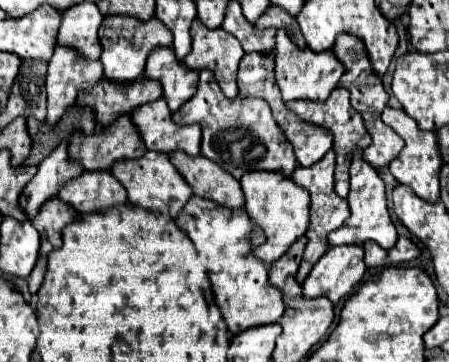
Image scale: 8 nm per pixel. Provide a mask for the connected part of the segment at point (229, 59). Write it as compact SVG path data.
M198 18L192 22L192 52L184 58L184 66L200 72L210 70L224 90L226 98L236 98L236 72L238 62L244 56L244 50L232 34L224 32L222 28L208 30Z

